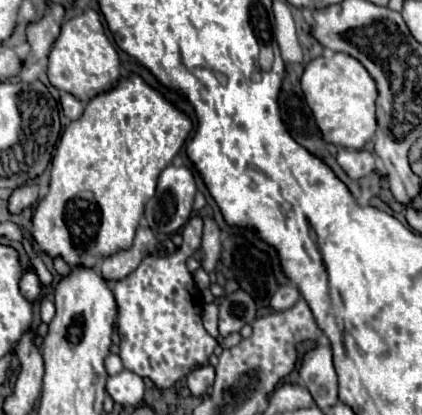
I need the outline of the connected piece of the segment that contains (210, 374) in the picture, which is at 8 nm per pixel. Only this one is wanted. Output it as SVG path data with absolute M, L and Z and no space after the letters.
M204 365L194 369L188 375L188 387L192 391L192 395L202 395L206 393L206 389L214 383L214 367L212 365Z

